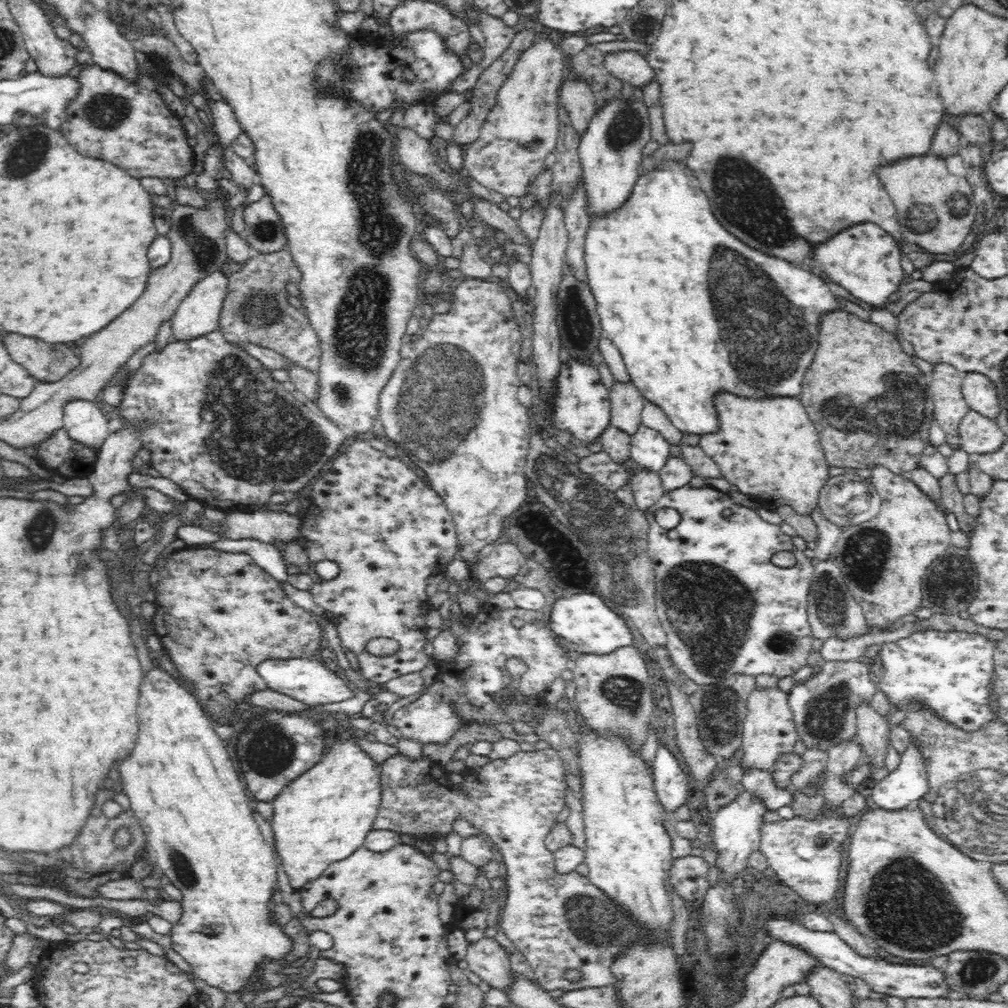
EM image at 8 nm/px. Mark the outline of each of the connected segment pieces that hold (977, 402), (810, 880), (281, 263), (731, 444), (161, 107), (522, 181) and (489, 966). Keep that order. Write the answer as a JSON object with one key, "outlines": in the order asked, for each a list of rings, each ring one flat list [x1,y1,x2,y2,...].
{"outlines":[[[978,372,965,373,961,393,972,410,991,419,998,416,1001,410,998,391,987,376]],[[820,810,814,820,801,816,761,824,759,851,767,859,767,866,778,874,778,882,796,891,807,902,821,904,838,898,840,866,844,842,848,842,850,821,845,815]],[[286,248,250,258,227,278,228,292,218,323,226,341,269,347,301,367,310,366,316,373,320,360,319,338,309,318,288,303,284,287,288,281,298,282,300,274]],[[734,394,714,396,718,413,718,432,700,435,699,447,720,467,723,478,737,486,739,492,750,497,763,498,771,508,790,505,800,514,819,510,820,490,830,478,829,464,819,440,817,424,808,420,804,405,798,398,738,398]],[[92,61,88,67,80,70,77,81,79,89,73,101,69,102,66,120,59,131,68,139,80,154,90,158,100,158,114,162,122,170,128,170,134,178,158,178,182,181,184,177,193,173,194,149,190,146,183,129,181,119,176,116,158,92,156,80,142,75,137,81,126,79,112,70,102,69]],[[538,39,519,56,508,78,501,84,496,103,488,112,481,126,479,138,468,143,462,149,463,172,470,175,478,185,486,187,506,197,522,198,529,192,529,187,544,168,544,160,549,152,554,152,559,135,559,88,564,81,564,57,558,45,550,40]],[[484,937,468,945,464,959,469,969,492,988,504,991,512,986,516,973,510,967,508,953,494,938]]]}

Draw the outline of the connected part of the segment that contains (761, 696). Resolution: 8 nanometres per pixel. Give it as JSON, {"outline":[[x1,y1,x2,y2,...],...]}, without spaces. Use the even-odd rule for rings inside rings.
{"outline":[[758,689,750,694,747,701,747,716,742,730,742,760,740,768,758,768,772,773,774,764,782,754,793,752,794,744,798,742,798,734,794,725,794,716,788,703,789,694,779,690]]}

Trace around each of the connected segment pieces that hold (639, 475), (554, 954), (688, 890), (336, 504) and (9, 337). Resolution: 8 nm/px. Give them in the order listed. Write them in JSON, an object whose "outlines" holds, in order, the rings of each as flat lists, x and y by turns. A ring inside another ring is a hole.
{"outlines":[[[636,469,632,471,628,484,634,493,633,505,638,510,645,511,666,494,659,473,651,470]],[[552,747,546,748,543,750,535,751,518,751,516,754,509,756,508,758,502,758,498,760,492,760,486,766,481,766,480,768,465,768,463,771,463,787,458,789,448,778,450,772,446,769,446,766,443,767,432,761,429,757,423,755,417,761,412,761,405,755,401,753,396,754,396,756,390,756,388,760,380,765,380,776,382,778,382,804,378,809,378,814,376,815,373,828,374,830,391,830,397,832,398,834,410,833,416,838,425,838,426,840,437,840,438,836,435,835,436,832,442,833,444,838,447,834,454,831,453,822,460,817,468,820,476,827,482,835,488,838,491,842,494,842,495,846,498,846,499,852,502,853,503,860,506,864,506,882,507,894,506,902,502,905,504,912,501,914,500,923,498,927,504,932,506,937,513,942,515,948,522,952,526,957,526,960,531,967,531,970,535,972,537,982,541,985,542,988,546,990,576,990,583,989,588,987,601,987,608,986,615,983,615,978,613,977,613,971,611,966,613,965,613,960,626,948,629,947,632,943,649,943,649,940,654,938,654,933,644,929,644,926,637,924,631,918,631,914,627,910,623,910,621,906,618,906,615,902,612,902,611,898,608,898,597,886,594,886,589,877,580,875,577,871,572,870,572,872,566,872,566,874,560,874,555,869,554,864,554,855,545,847,545,838,547,834,552,829,552,826,555,824,554,820,558,816,559,812,562,812,562,809,565,808,565,796,566,790,568,789,567,783,565,782,565,770,562,764,562,759,560,758,559,752],[566,970,580,970,583,976,579,981,570,981,564,977,564,972]],[[700,856,673,859,669,883,685,901,703,899,710,888,708,869,708,863]],[[386,439,384,442,386,449,384,452,374,450,368,441,357,440,354,444,350,444,343,454,336,456,336,458,330,460,327,467,322,468,320,476,316,478,316,482,312,484,312,491,310,494,310,505,306,514,301,517,302,526,299,535,300,544,307,550,310,567,306,570,306,573,312,577,313,585,309,592,313,596,313,600,324,608,327,616,332,620,336,626,338,636,344,644,344,648,354,652,358,663,360,664,360,672,362,676,369,682,379,683,384,685,386,682,392,681,394,678,411,674,420,673,421,670,428,665,430,658,424,652,424,643,426,639,426,633,428,627,426,621,424,621,424,615,430,610,427,603,428,597,426,596,426,584,428,577,434,575,437,572,441,572,444,566,451,560,458,557,458,537,455,527,454,519,451,517,450,511,447,509,443,498,432,488,426,481,418,477,412,469,410,469,405,463,402,463,397,456,396,447,397,444,390,442],[322,560,332,560,336,562,340,572,331,580,322,579,317,573,313,564,322,562],[374,638,394,638,400,645,400,650,393,656,373,656,370,652,366,651,366,645,370,640]],[[6,334,1,341,12,360,25,366,40,382,56,382,80,364,79,357,69,345,46,344,38,338,28,338,20,334]]]}

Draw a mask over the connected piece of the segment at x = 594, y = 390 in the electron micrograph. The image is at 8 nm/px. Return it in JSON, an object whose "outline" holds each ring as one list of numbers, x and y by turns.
{"outline":[[570,358,560,367,558,378,555,380,555,395,551,400,551,424,558,431,568,430,580,444,588,445,597,442,603,430,611,421,611,406,609,388,600,379,596,366,582,359]]}

